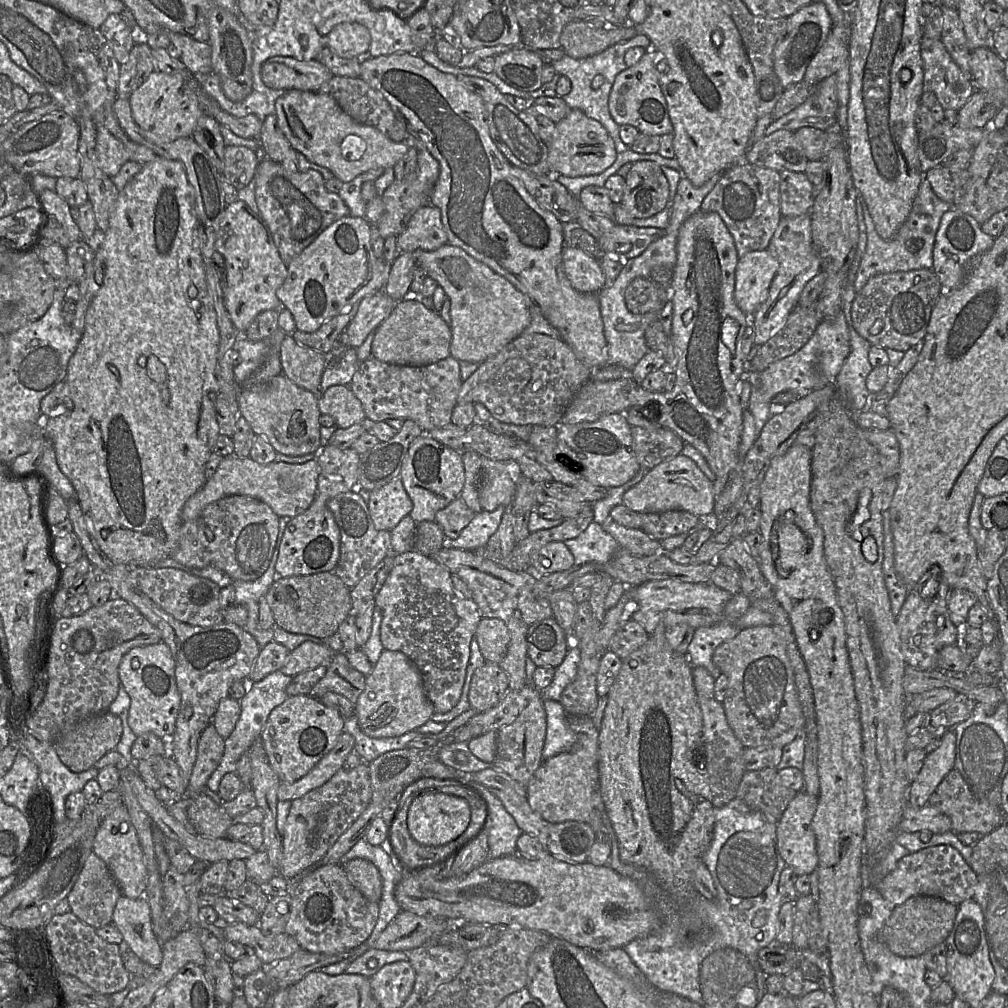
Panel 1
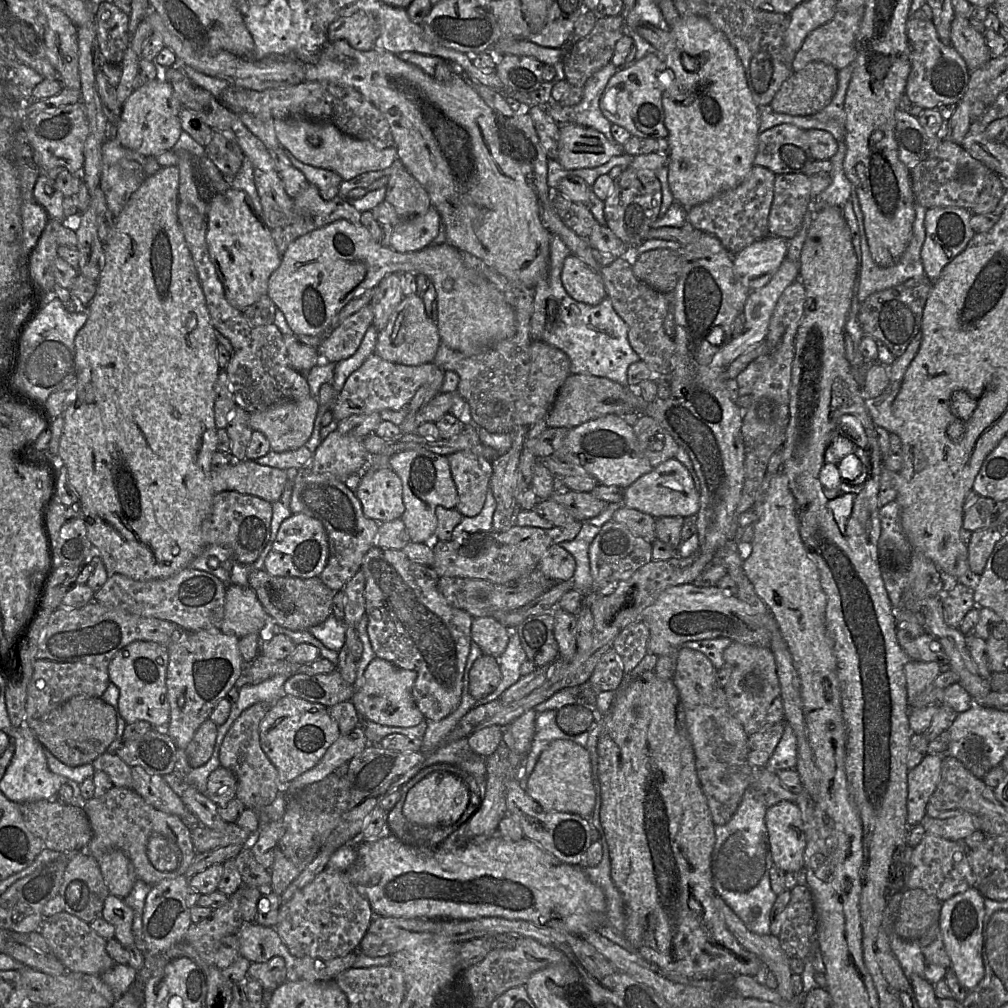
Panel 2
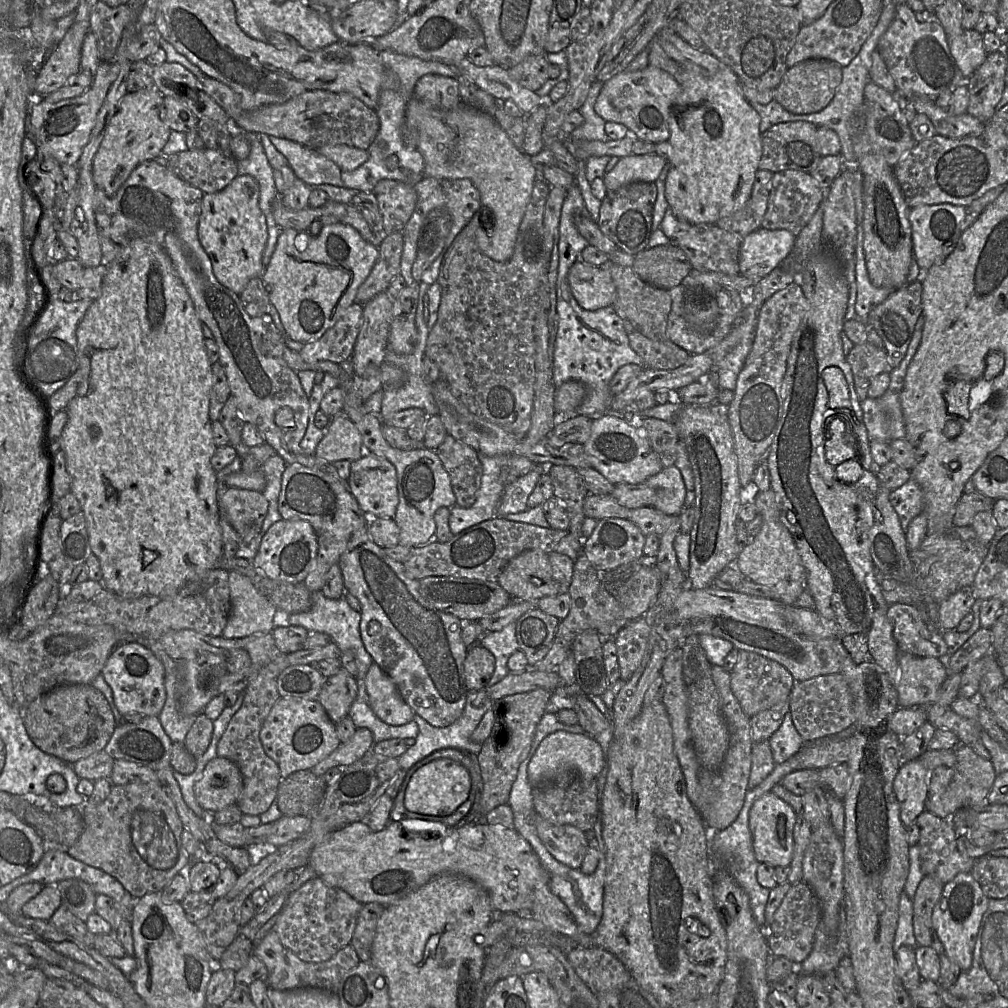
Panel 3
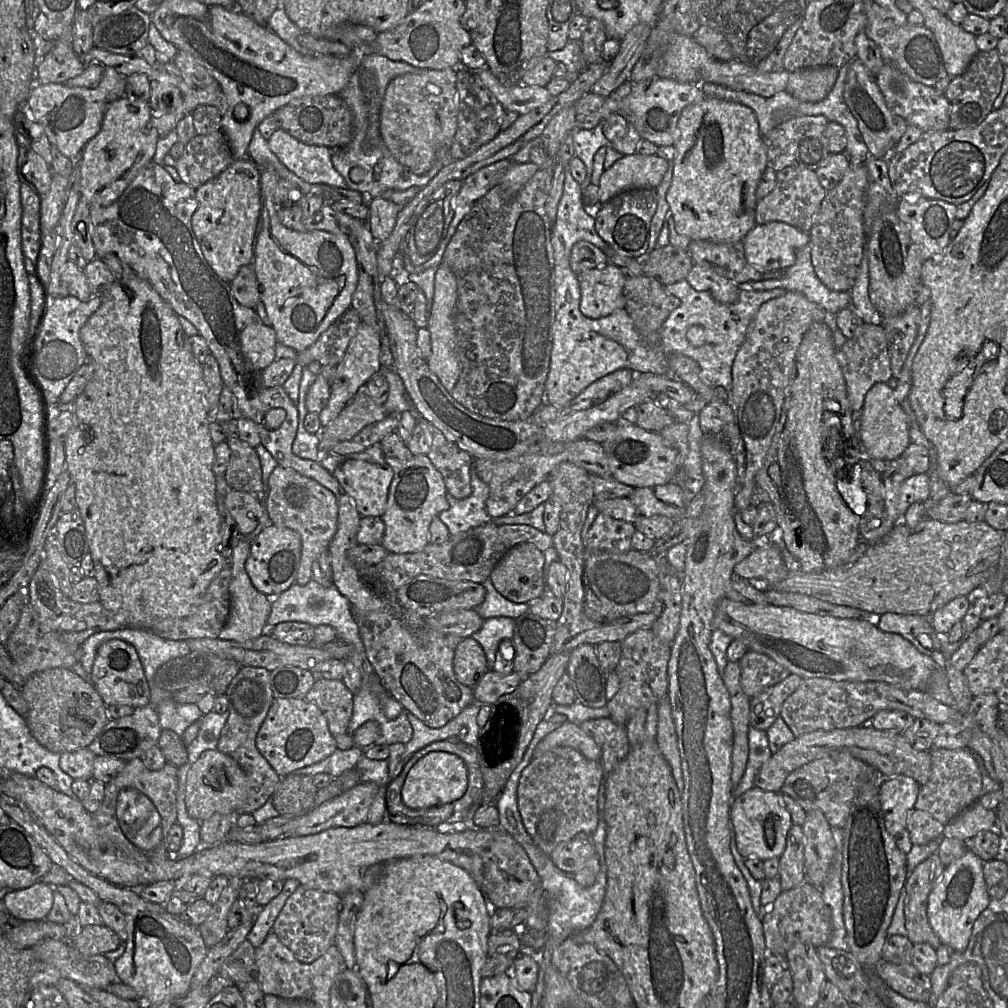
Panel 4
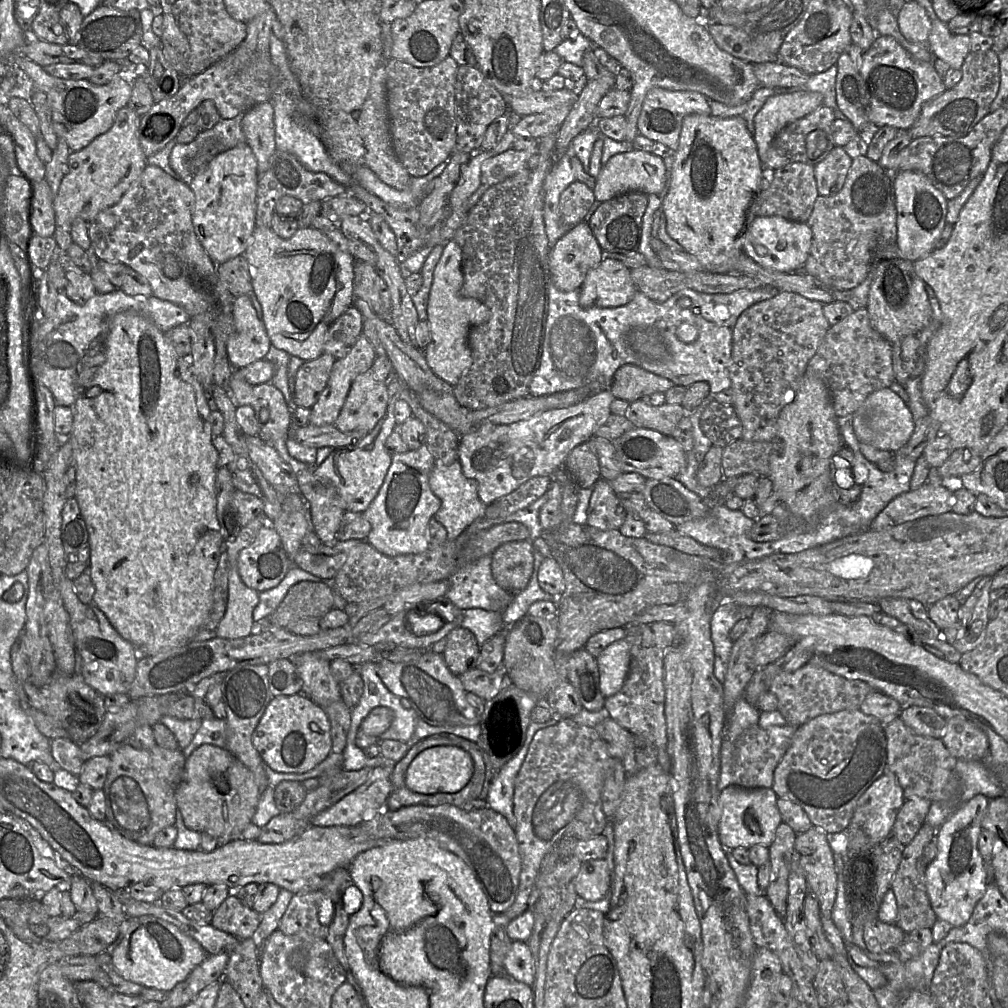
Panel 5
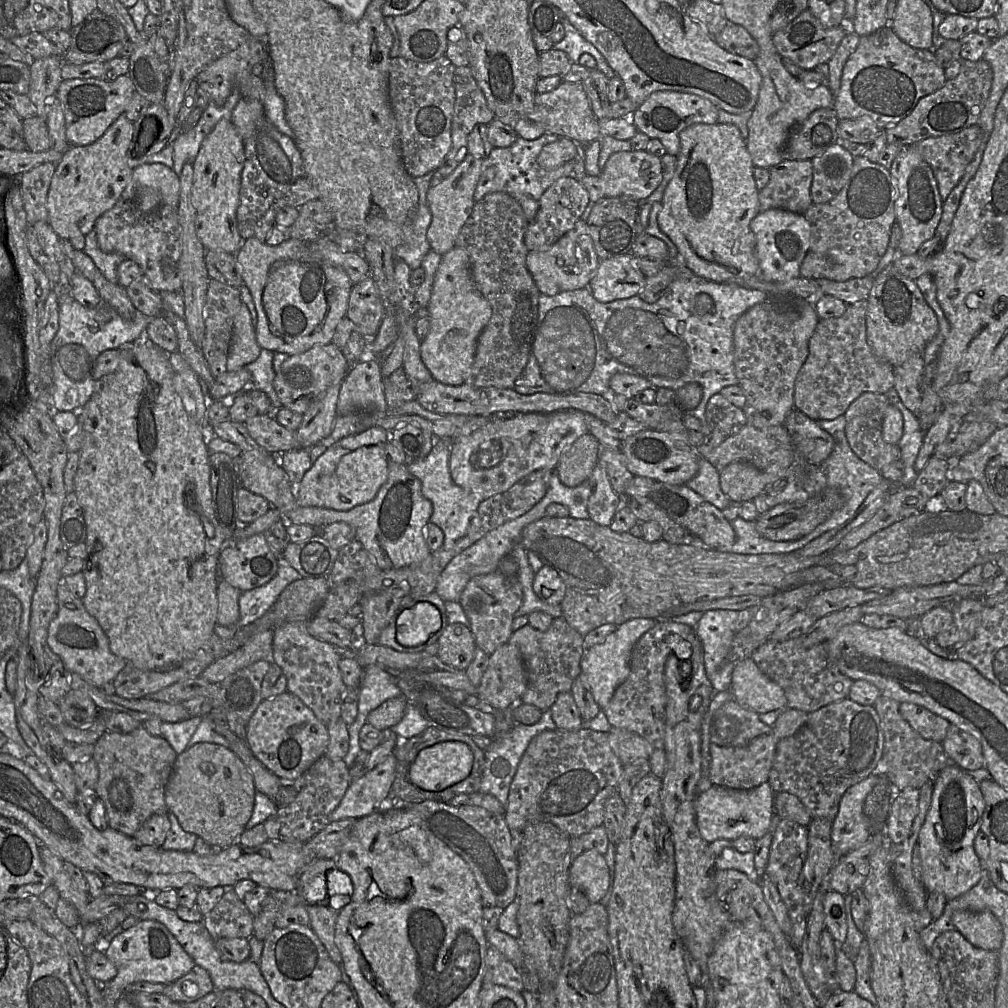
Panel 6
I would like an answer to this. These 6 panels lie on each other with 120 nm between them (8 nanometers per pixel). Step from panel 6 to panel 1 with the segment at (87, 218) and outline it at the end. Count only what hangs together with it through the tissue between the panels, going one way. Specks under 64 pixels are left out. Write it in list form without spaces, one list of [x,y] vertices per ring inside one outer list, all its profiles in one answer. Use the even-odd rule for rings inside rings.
[[[152,72],[147,80],[129,96],[131,114],[144,136],[155,143],[168,143],[182,137],[191,137],[200,116],[204,114],[195,79],[189,74]]]

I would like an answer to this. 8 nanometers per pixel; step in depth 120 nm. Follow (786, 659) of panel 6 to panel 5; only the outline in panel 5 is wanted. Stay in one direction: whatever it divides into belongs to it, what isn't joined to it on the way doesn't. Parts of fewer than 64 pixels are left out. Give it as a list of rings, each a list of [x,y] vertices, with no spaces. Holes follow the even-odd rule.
[[[807,662],[794,672],[781,672],[773,677],[769,690],[778,700],[778,709],[787,724],[799,727],[813,718],[842,710],[860,710],[866,696],[873,688],[860,680],[849,680],[824,668]]]

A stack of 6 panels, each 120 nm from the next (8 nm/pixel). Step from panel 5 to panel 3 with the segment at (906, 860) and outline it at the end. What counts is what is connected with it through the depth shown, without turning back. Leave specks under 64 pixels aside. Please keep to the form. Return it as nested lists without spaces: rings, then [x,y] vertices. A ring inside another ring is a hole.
[[[924,876],[912,899],[913,933],[917,946],[930,947],[938,955],[944,953],[944,947],[933,927],[932,914],[938,903],[943,885],[934,876]]]

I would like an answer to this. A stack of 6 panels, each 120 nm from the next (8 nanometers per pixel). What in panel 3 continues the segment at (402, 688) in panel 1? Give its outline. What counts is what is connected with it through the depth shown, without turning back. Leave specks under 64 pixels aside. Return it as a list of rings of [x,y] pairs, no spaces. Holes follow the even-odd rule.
[[[372,663],[365,679],[369,705],[374,714],[392,726],[413,721],[414,711],[402,699],[392,679],[376,663]]]

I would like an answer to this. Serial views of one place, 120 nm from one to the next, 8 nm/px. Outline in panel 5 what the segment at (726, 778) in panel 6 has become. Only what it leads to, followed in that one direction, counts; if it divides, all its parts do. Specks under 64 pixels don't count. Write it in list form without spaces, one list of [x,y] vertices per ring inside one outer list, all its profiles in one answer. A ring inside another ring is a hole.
[[[790,724],[768,728],[755,725],[745,730],[735,740],[732,752],[733,785],[747,789],[772,788],[775,769],[785,755],[797,728]]]

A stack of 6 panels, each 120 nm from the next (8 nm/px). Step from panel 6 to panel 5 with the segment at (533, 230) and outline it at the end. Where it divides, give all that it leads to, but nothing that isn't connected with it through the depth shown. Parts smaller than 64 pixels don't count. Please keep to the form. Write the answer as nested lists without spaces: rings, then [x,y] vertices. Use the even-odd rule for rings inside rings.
[[[579,181],[572,182],[560,195],[559,213],[564,225],[574,227],[584,220],[595,202],[594,190]]]

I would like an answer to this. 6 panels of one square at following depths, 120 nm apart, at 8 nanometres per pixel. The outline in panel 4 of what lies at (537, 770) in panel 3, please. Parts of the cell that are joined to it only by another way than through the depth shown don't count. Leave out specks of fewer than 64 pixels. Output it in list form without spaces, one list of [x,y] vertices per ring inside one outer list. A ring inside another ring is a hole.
[[[568,721],[559,729],[546,735],[536,746],[533,756],[559,746],[573,748],[589,760],[601,761],[602,758],[602,747],[589,737],[579,725]]]

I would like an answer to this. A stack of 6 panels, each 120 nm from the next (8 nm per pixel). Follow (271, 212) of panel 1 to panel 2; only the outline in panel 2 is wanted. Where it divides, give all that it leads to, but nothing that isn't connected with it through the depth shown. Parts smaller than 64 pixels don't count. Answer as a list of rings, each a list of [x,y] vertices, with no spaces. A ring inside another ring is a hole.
[[[312,184],[293,198],[293,205],[295,220],[289,225],[271,229],[280,255],[297,238],[337,220],[361,223],[361,213],[353,205],[338,195],[329,201],[322,199],[319,188]]]

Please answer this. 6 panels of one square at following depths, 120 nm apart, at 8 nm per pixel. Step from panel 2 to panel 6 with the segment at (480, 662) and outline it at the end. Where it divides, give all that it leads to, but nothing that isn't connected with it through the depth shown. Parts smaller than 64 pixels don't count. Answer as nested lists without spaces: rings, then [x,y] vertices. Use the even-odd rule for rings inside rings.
[[[448,623],[438,640],[439,659],[458,670],[465,670],[472,662],[476,644],[468,625]]]

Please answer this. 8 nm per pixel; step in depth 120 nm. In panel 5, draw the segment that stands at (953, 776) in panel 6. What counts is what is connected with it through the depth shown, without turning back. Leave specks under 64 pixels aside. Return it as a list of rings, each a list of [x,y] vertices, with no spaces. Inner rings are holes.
[[[978,794],[960,804],[936,829],[937,855],[925,872],[926,892],[937,919],[948,922],[951,927],[961,927],[969,921],[986,891],[986,863],[978,851],[978,838],[988,804],[989,799]]]

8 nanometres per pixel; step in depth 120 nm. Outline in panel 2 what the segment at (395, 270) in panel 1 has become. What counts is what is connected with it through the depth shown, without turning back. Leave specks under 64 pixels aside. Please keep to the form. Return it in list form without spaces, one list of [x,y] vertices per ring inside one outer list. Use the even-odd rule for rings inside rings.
[[[400,273],[389,274],[376,287],[376,293],[370,304],[374,313],[372,325],[379,332],[385,328],[395,308],[404,298],[401,275]]]

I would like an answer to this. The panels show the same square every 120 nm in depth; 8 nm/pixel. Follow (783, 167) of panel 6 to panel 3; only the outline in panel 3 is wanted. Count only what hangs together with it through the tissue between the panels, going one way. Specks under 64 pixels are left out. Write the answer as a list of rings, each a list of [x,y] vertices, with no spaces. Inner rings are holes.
[[[784,170],[774,173],[762,227],[770,230],[786,229],[797,237],[823,202],[825,193],[808,172]]]

